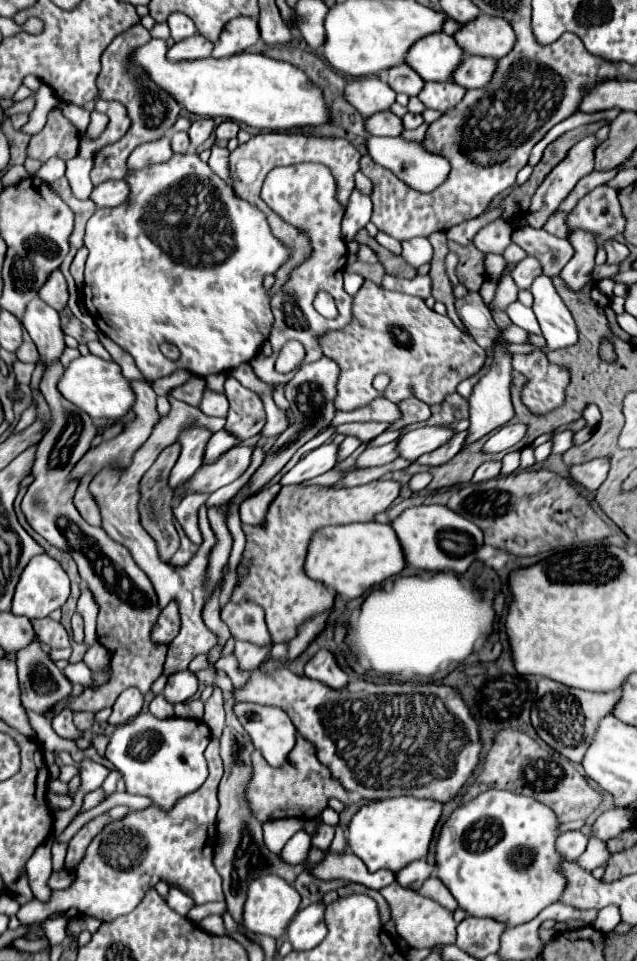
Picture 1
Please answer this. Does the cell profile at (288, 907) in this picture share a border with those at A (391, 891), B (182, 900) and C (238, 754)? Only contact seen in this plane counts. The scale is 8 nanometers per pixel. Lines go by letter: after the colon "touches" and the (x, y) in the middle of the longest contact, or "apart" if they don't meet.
A: apart
B: apart
C: touches (254, 879)

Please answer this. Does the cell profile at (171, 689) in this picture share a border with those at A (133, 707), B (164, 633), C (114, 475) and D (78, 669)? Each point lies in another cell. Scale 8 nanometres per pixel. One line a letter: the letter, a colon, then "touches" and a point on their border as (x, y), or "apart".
A: apart
B: apart
C: touches (177, 671)
D: apart

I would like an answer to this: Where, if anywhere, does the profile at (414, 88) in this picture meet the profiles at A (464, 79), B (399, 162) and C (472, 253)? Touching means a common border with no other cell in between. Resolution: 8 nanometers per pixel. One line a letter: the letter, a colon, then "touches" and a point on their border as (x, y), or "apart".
A: apart
B: apart
C: apart

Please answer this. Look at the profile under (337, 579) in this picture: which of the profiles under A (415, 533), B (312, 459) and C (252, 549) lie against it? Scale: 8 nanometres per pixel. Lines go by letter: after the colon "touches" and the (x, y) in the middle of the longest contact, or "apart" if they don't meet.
A: touches (398, 543)
B: apart
C: touches (308, 544)

